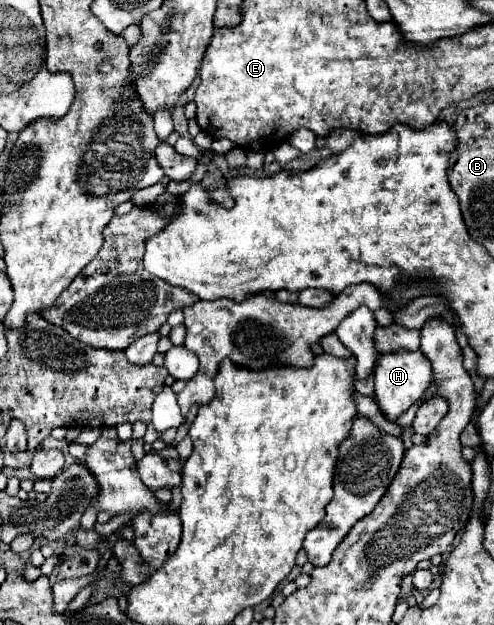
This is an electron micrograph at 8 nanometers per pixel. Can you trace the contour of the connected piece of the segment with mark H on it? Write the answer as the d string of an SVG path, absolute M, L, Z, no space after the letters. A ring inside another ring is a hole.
M397 350L397 354L383 354L379 356L375 368L377 402L383 408L383 412L389 416L389 420L395 420L425 394L425 390L431 386L431 380L433 380L433 370L429 366L429 360L419 350L417 352Z

